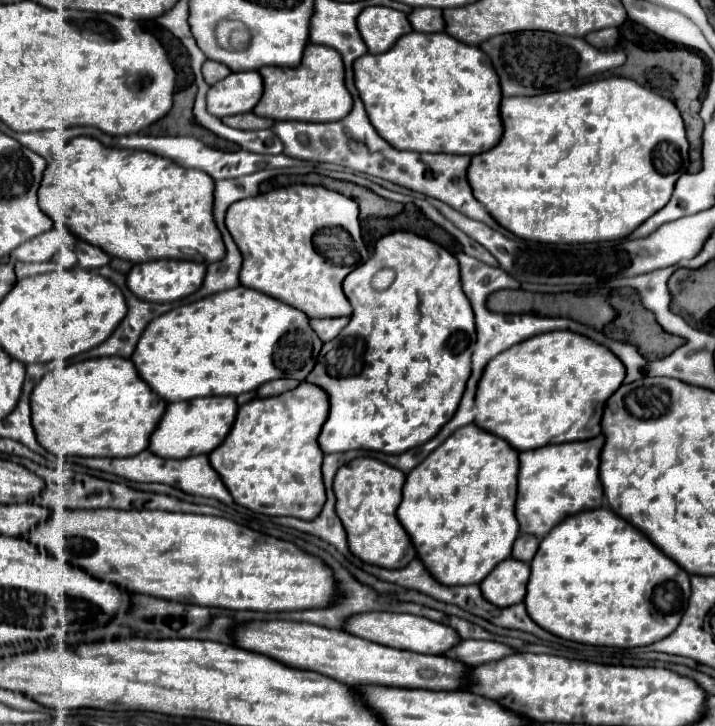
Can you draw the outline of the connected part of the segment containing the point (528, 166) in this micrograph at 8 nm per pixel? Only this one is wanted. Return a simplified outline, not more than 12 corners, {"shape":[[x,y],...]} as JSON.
{"shape":[[634,79],[504,97],[474,197],[538,243],[626,239],[688,169]]}

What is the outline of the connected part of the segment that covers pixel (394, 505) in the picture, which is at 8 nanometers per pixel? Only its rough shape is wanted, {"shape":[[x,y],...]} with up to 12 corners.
{"shape":[[374,457],[334,477],[352,553],[400,569],[416,557],[396,517],[404,479]]}

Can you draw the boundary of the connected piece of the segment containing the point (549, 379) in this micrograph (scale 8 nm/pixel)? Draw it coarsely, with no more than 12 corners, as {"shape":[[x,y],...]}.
{"shape":[[550,331],[494,357],[474,423],[526,451],[602,433],[626,367]]}

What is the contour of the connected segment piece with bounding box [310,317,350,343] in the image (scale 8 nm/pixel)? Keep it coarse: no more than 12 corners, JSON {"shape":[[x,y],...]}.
{"shape":[[350,317],[310,319],[322,341],[334,339]]}

